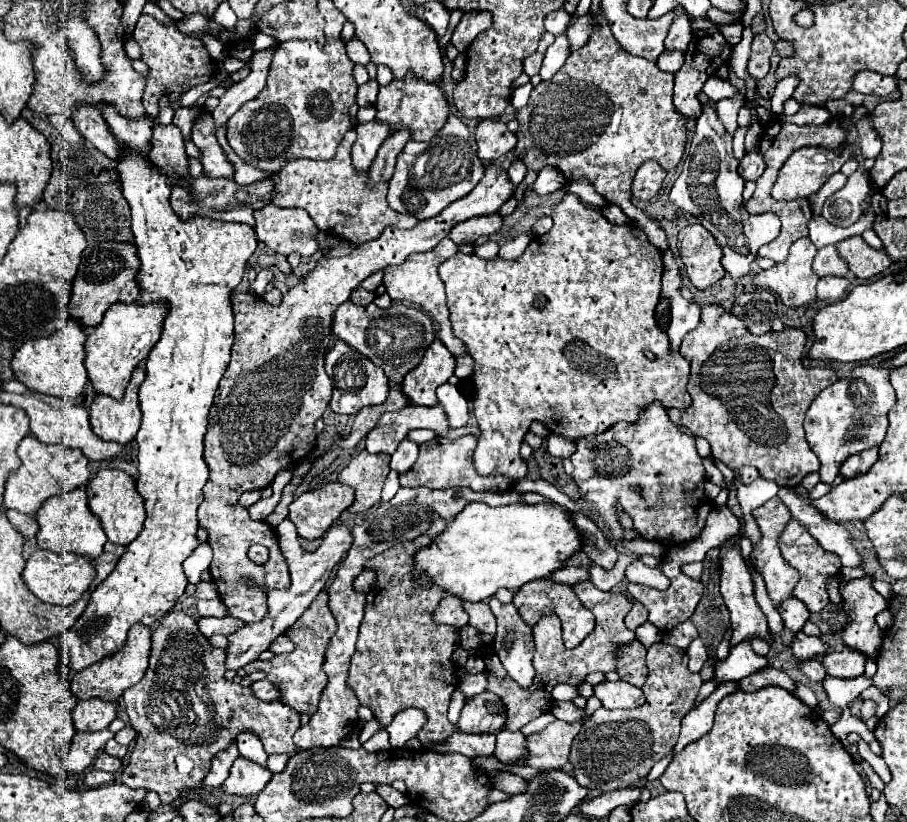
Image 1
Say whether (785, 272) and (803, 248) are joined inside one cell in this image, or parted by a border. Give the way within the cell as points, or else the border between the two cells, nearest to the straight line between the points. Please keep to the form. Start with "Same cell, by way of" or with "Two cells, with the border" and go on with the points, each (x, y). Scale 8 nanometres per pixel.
Same cell, by way of (783, 273), (787, 279)

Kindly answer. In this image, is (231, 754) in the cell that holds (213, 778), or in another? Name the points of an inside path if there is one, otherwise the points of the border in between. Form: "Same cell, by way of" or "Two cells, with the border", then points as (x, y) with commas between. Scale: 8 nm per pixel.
Same cell, by way of (215, 778)

